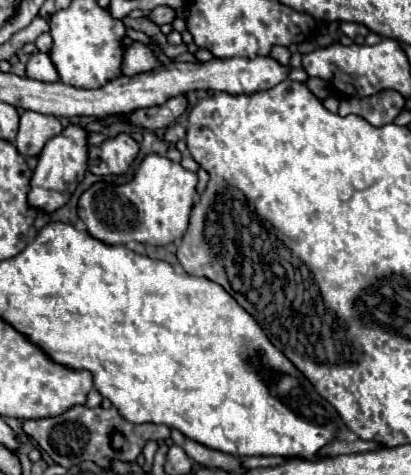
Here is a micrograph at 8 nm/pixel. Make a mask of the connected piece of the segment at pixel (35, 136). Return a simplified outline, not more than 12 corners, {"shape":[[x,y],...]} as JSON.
{"shape":[[24,111],[16,147],[40,155],[42,147],[64,131],[54,115]]}

